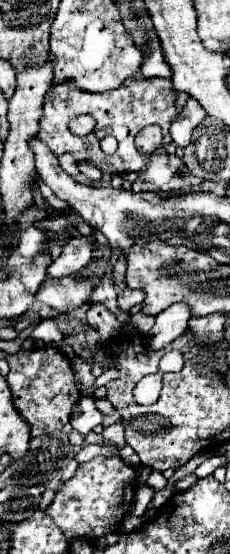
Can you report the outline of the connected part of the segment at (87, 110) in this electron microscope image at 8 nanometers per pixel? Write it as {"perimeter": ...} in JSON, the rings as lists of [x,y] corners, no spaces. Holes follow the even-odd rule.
{"perimeter":[[[127,79],[121,87],[103,93],[79,90],[73,81],[51,86],[49,93],[45,95],[45,105],[43,105],[41,141],[55,155],[71,153],[79,163],[85,161],[93,163],[103,173],[127,173],[127,171],[139,173],[147,165],[151,155],[143,155],[135,149],[135,135],[147,125],[159,125],[163,129],[163,143],[157,151],[165,153],[165,147],[173,143],[169,135],[169,123],[173,123],[173,119],[179,115],[179,109],[175,107],[175,95],[177,93],[173,91],[171,79],[143,79],[143,81],[135,81],[135,85],[133,79]],[[79,115],[93,115],[97,121],[95,129],[85,137],[77,137],[69,131],[69,121],[73,121]],[[105,135],[113,135],[119,141],[119,147],[113,155],[105,155],[99,147],[99,141]]]}

